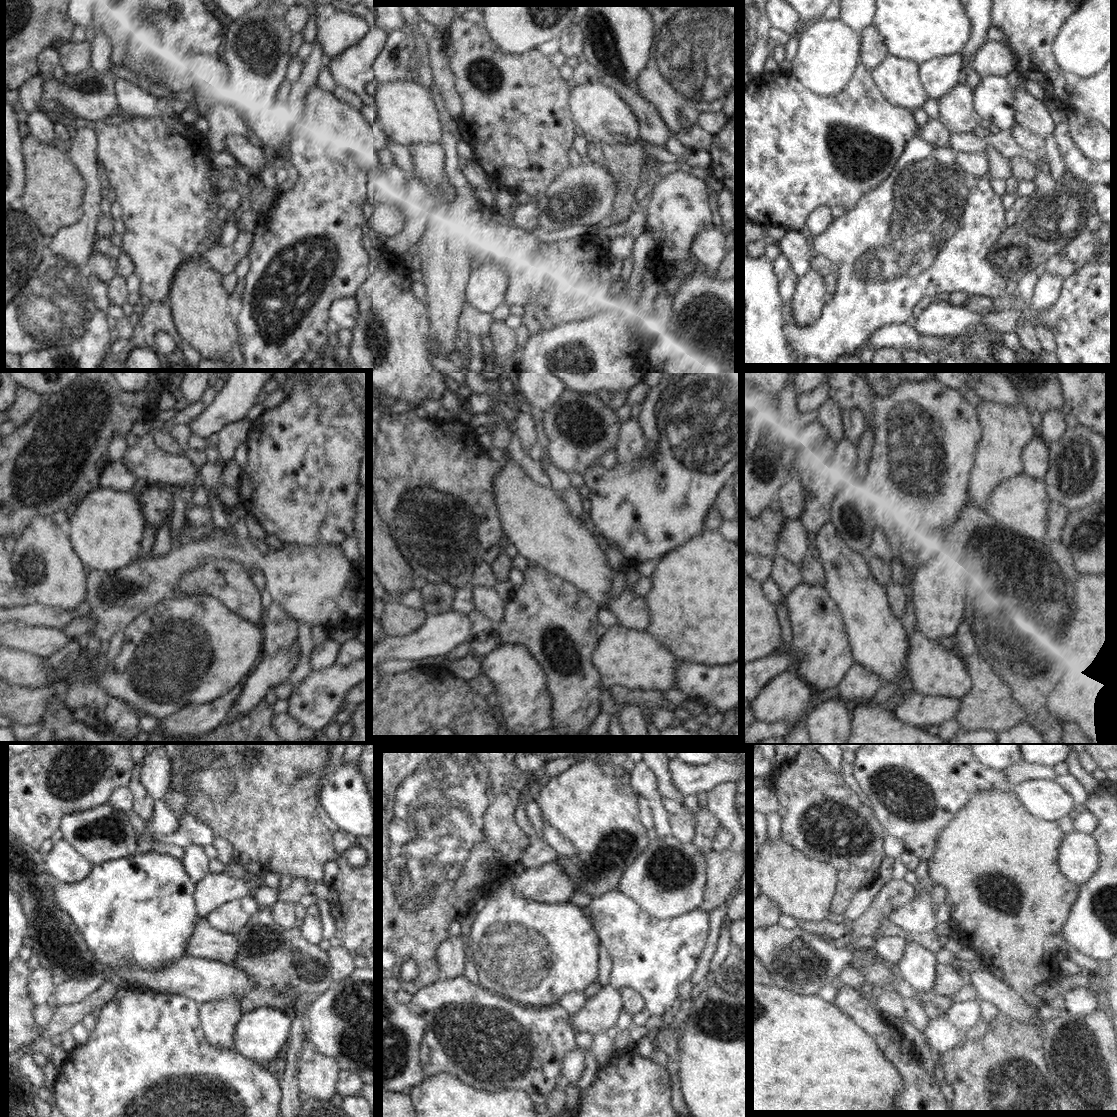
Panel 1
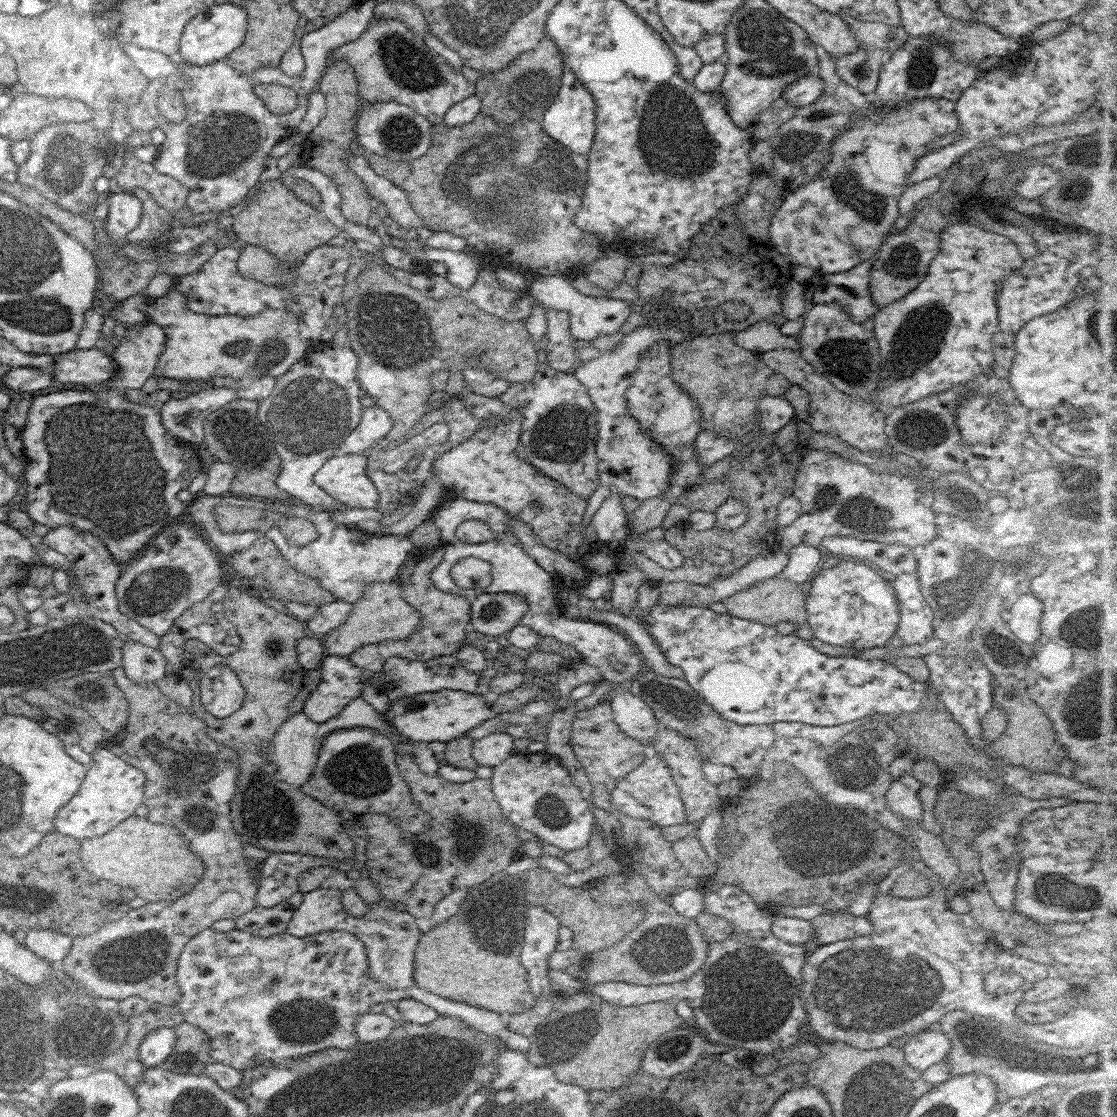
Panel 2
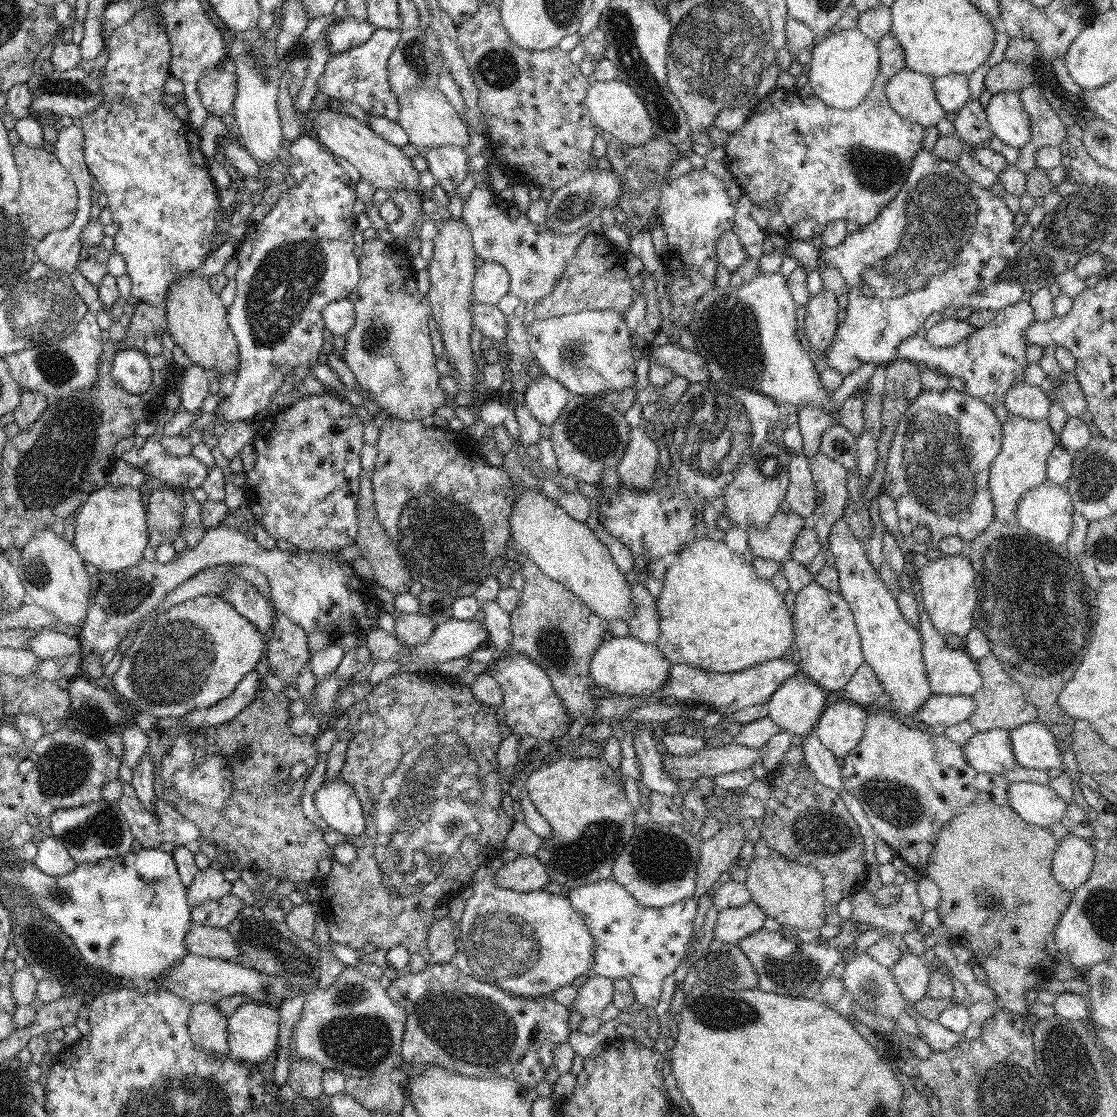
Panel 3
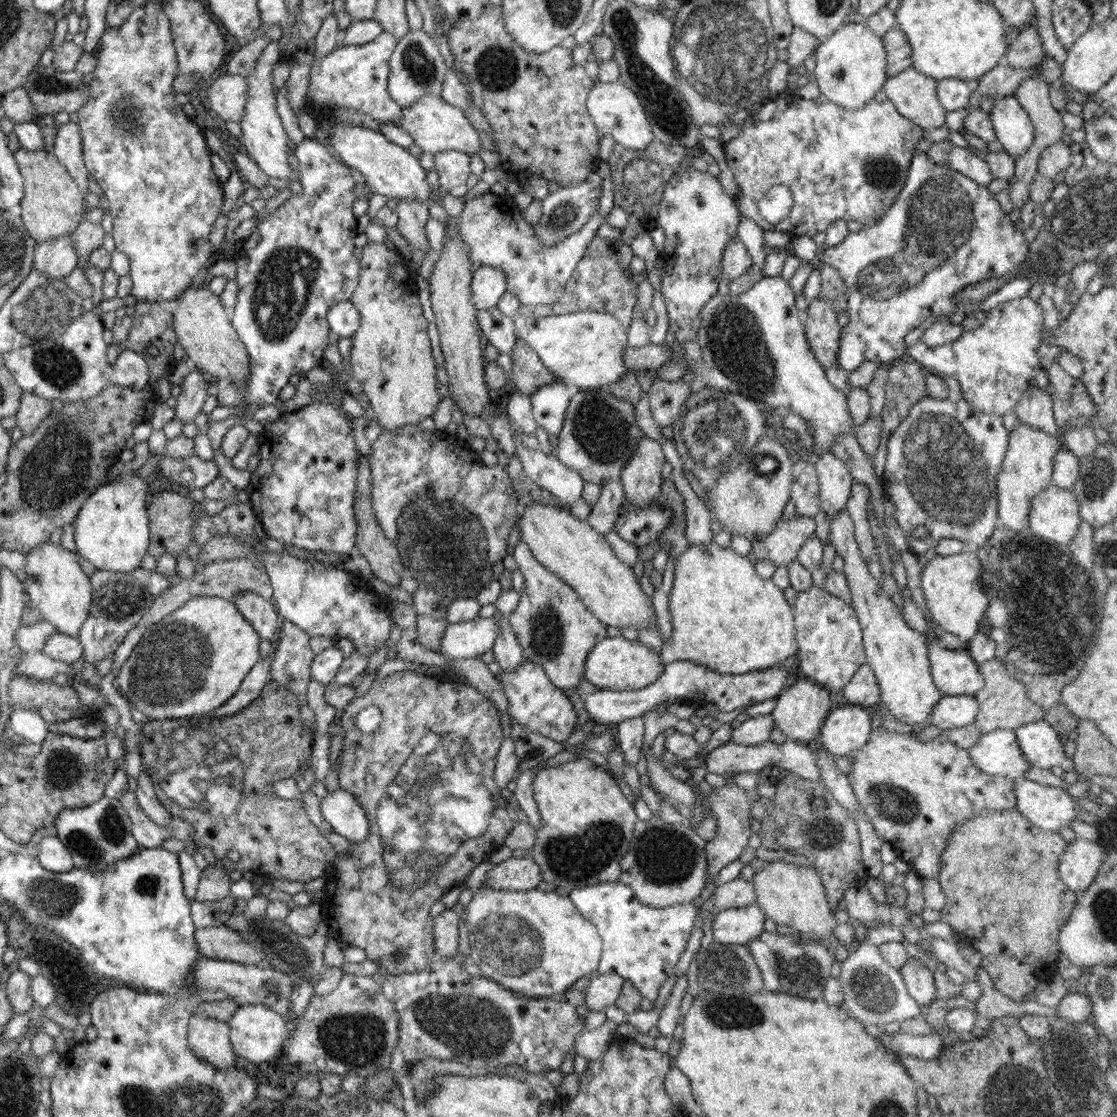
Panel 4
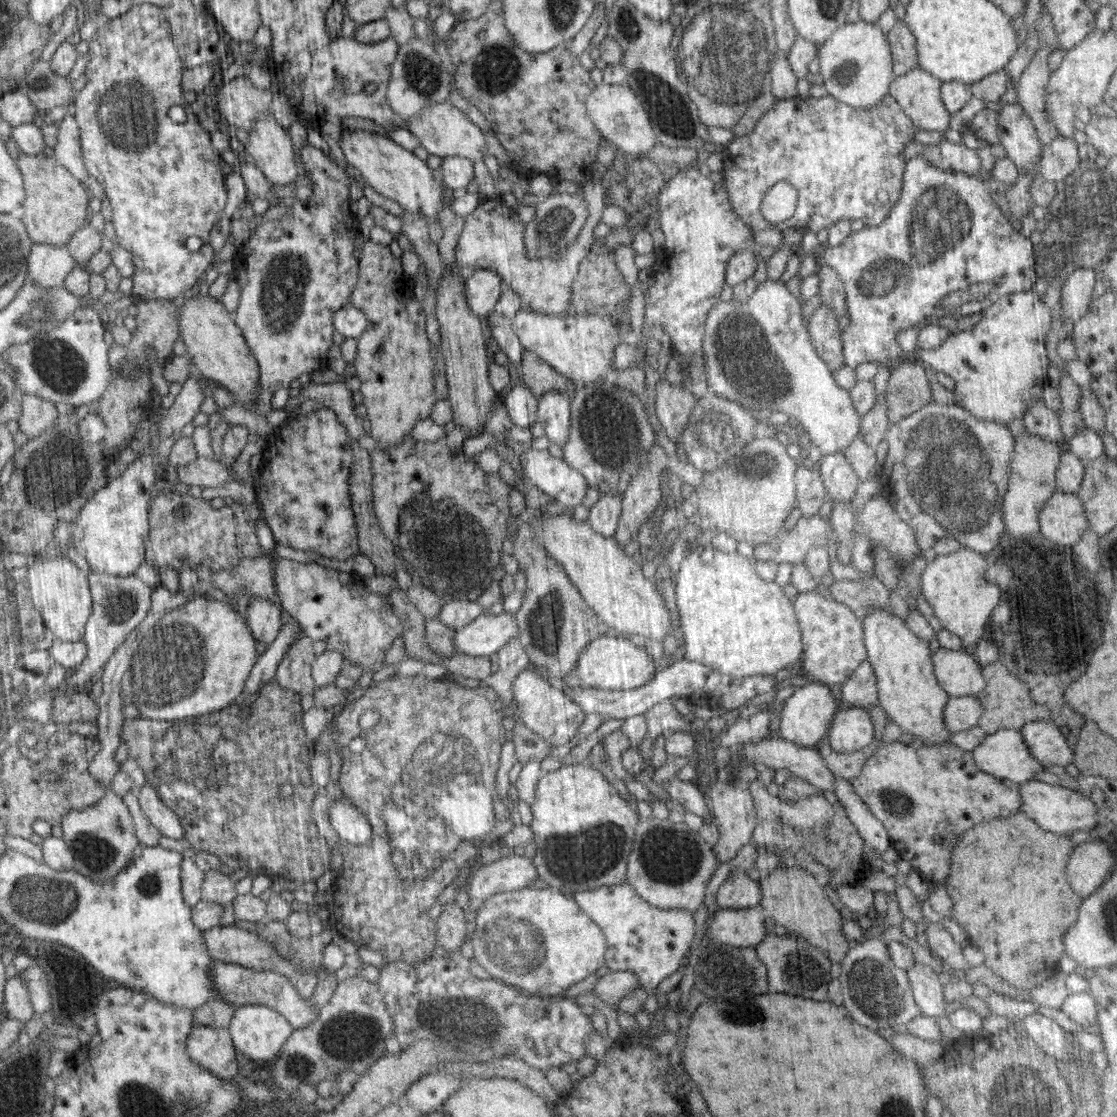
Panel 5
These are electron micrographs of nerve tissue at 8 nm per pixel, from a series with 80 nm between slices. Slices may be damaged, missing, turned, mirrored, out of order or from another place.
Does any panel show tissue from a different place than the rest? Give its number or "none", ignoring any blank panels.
2

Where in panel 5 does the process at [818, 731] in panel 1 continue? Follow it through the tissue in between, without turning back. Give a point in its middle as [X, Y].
[851, 730]

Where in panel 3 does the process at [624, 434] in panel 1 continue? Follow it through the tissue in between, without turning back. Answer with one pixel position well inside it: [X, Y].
[637, 468]

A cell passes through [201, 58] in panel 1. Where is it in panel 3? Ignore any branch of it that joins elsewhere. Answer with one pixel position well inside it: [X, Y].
[218, 89]

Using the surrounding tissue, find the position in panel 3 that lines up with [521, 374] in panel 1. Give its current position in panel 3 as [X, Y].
[524, 381]

